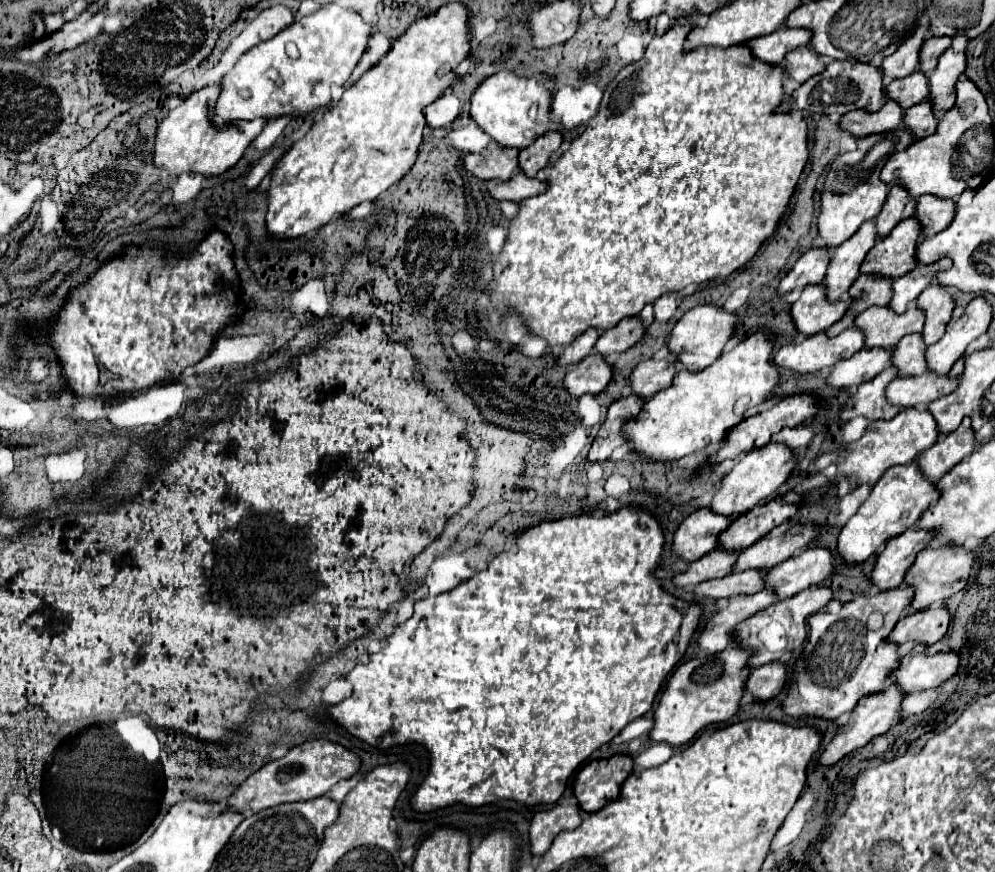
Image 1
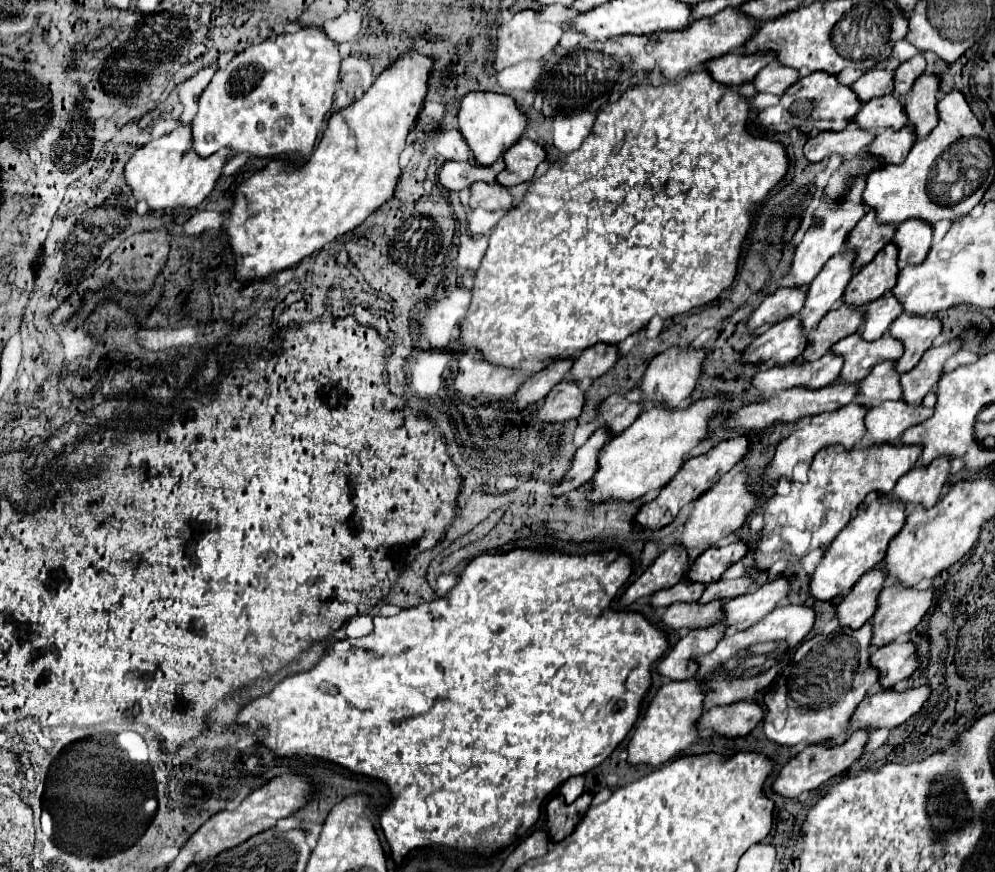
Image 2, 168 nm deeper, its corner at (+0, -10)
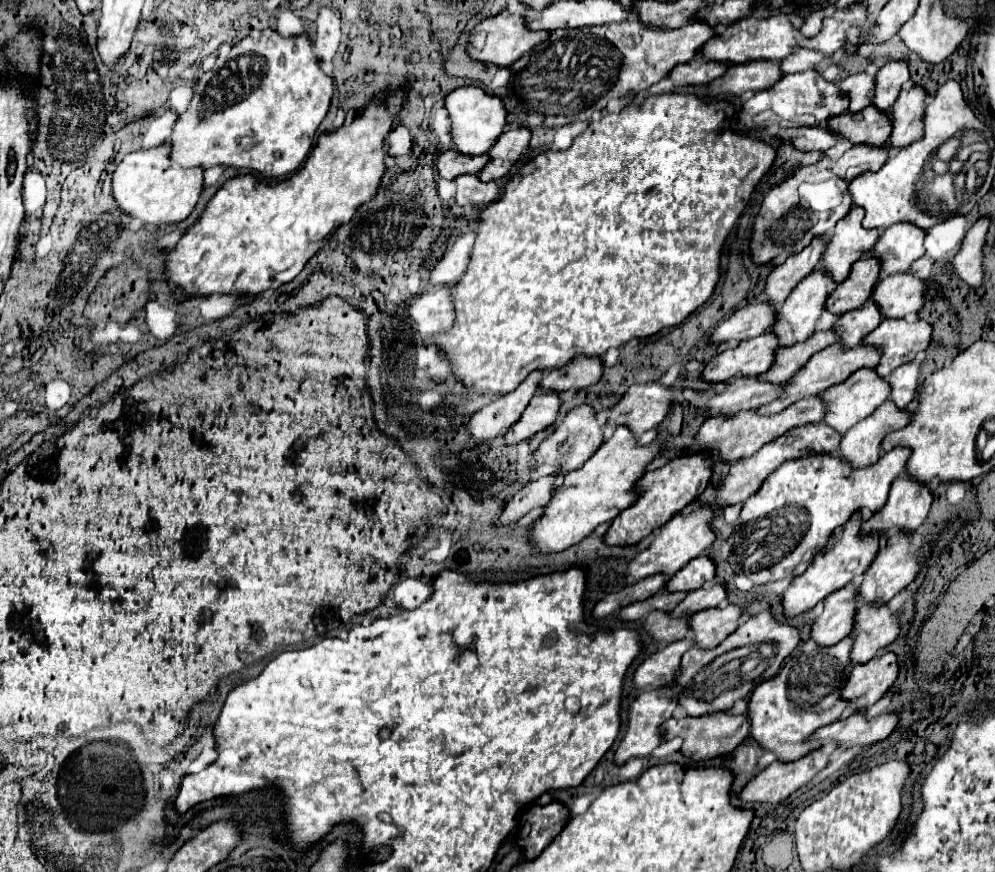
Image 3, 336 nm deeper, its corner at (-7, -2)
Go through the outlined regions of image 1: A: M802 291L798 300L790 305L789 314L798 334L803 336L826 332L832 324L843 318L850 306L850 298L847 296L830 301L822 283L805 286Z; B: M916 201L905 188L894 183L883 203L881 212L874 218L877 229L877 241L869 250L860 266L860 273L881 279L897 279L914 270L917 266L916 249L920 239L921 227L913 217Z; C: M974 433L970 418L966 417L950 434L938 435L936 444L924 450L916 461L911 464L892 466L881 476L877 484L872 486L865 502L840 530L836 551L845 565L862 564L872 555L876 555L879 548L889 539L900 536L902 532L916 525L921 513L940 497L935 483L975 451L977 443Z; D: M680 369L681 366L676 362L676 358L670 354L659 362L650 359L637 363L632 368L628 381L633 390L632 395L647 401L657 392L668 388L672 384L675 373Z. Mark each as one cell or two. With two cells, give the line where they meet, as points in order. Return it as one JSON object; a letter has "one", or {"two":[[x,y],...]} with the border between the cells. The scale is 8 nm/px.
{"A":"one","B":{"two":[[912,217],[906,217],[886,235],[877,239]]},"C":{"two":[[916,461],[918,469],[934,483]]},"D":"one"}

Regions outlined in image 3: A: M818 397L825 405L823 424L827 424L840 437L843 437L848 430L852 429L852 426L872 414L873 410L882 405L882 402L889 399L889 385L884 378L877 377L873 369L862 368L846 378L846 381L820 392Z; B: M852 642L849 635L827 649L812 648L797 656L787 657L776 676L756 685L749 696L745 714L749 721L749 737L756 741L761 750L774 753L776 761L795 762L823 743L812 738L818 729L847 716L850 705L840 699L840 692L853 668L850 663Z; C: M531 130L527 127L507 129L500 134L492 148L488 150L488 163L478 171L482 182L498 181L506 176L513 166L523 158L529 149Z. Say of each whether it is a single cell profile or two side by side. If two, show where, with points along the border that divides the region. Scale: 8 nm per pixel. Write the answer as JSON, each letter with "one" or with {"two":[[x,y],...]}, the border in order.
{"A":"one","B":"one","C":"one"}

